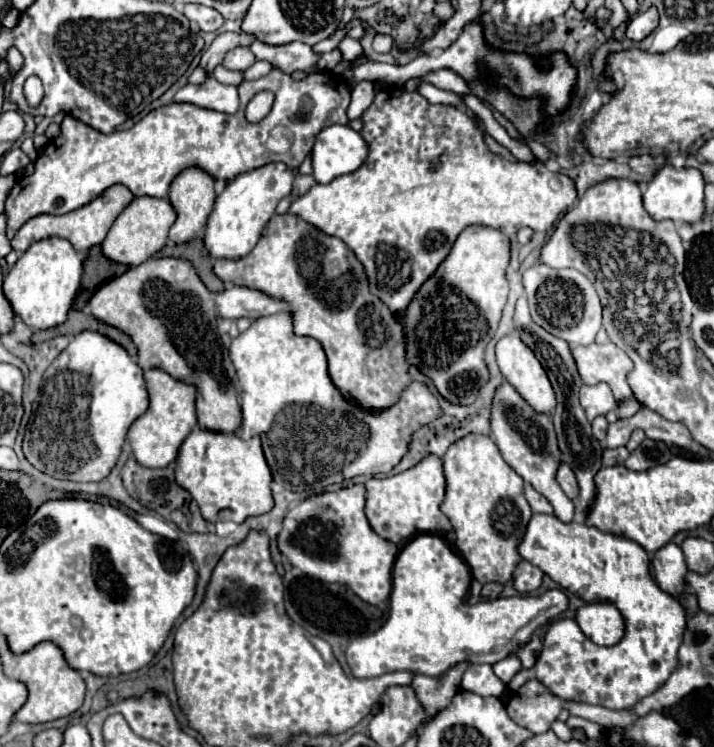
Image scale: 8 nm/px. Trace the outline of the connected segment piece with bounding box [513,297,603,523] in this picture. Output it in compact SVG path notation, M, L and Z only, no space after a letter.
M521 297L517 301L515 307L515 333L519 333L521 341L535 353L535 357L539 359L539 363L543 365L555 393L557 393L557 409L553 413L553 423L555 423L555 431L557 431L557 439L559 439L559 449L563 455L563 461L567 465L571 465L575 477L577 477L577 485L579 485L579 497L575 497L575 521L583 523L583 513L587 511L587 505L591 505L591 497L595 497L595 483L593 483L593 475L601 469L601 451L603 445L599 441L595 441L593 433L591 433L591 423L585 419L585 413L579 405L579 387L581 377L571 353L571 347L567 341L553 337L551 333L547 333L545 329L541 329L539 325L535 325L529 317L529 309L527 309L527 299Z

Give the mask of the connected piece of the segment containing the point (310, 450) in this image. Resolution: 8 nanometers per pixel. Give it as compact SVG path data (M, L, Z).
M291 311L253 321L247 331L233 339L229 355L241 383L243 427L237 435L251 439L257 431L263 441L265 459L273 471L273 481L289 491L307 491L307 485L311 489L323 489L331 483L341 483L357 475L389 473L409 451L413 433L443 415L437 397L425 383L419 381L411 381L399 399L385 409L367 409L345 397L331 381L323 345L313 337L297 337L293 333Z

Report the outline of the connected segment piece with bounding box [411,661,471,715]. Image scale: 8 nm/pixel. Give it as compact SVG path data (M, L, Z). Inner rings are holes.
M461 661L449 667L439 677L427 677L421 673L413 677L411 687L415 689L415 693L419 693L419 699L423 701L423 705L427 705L427 713L435 715L439 709L443 709L443 705L447 705L447 701L451 701L451 697L459 689L461 675L469 665L471 665L469 661Z

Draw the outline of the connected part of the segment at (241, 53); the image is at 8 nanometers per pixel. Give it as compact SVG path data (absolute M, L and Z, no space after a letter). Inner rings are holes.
M239 47L233 49L231 53L227 53L227 57L223 59L223 65L227 69L235 69L235 71L245 71L255 63L255 55L251 53L249 47Z

